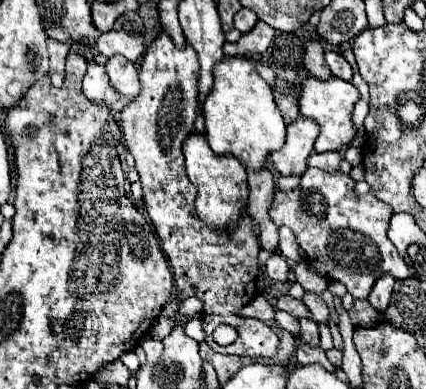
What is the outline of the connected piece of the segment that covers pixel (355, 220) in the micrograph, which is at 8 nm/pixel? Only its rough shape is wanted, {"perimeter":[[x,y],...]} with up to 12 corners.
{"perimeter":[[313,167],[269,217],[309,265],[369,297],[409,277],[387,237],[393,209]]}

